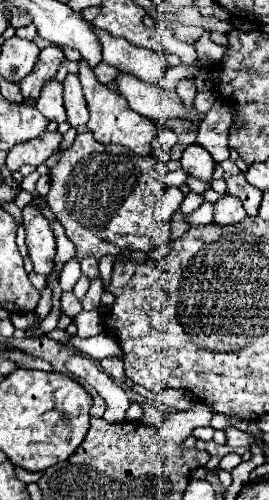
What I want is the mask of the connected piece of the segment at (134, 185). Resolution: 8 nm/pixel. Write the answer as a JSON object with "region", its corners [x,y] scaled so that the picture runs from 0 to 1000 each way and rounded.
{"region":[[[338,264],[286,268],[279,284],[219,312],[219,324],[190,340],[190,380],[167,392],[190,412],[204,436],[242,452],[249,476],[279,488],[279,520],[301,524],[323,512],[346,512],[361,524],[383,512],[435,512],[457,500],[517,500],[554,508],[569,500],[561,476],[584,452],[599,448],[584,436],[591,392],[606,388],[606,348],[613,332],[561,316],[524,316],[480,304],[457,292],[390,292],[346,276]]]}

